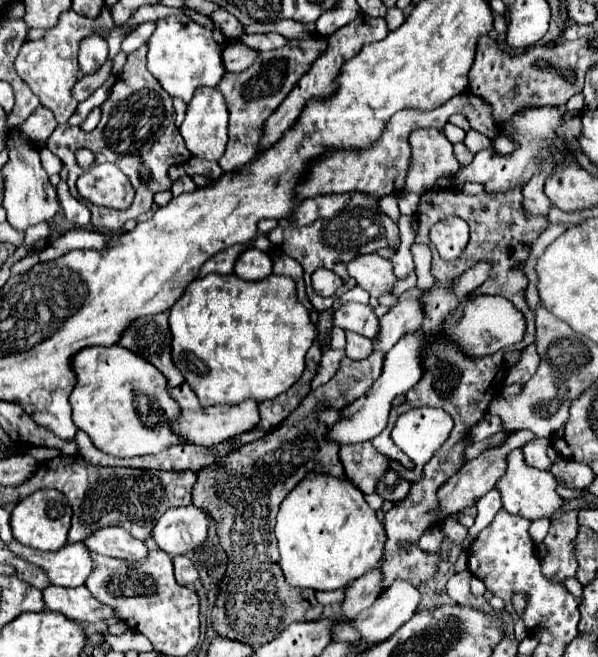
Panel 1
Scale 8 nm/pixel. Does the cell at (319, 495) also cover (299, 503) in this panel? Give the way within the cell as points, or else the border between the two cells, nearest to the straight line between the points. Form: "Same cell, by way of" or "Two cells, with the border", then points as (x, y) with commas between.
Same cell, by way of (309, 500)

